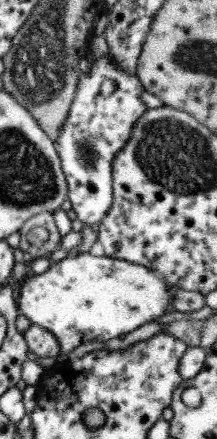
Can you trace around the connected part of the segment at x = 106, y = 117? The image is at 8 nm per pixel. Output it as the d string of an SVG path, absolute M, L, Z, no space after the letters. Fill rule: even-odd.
M109 53L96 56L87 72L80 74L67 117L54 141L71 210L83 225L93 227L104 218L112 204L113 156L125 147L135 121L148 110L140 100L144 90L136 74L121 72L109 56Z

